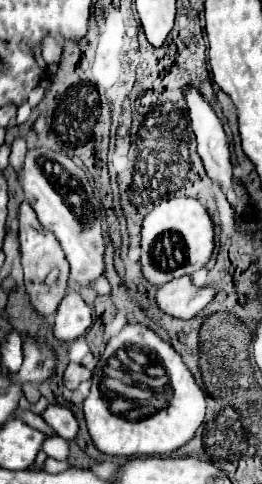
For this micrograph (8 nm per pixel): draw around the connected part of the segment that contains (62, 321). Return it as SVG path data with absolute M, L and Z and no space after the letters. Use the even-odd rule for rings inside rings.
M68 292L58 306L54 320L54 336L60 340L76 340L92 324L92 310L78 292Z

